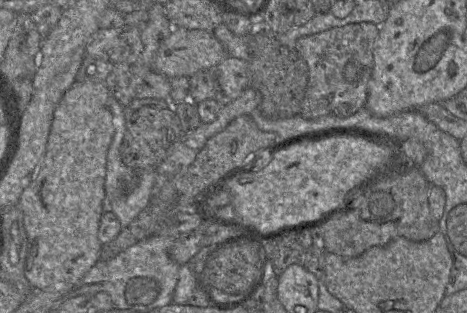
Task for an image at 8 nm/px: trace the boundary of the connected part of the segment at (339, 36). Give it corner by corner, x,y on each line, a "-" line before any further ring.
370,22
351,23
301,37
295,50
308,65
308,83
300,107
307,120
324,116
347,118
365,107
368,83
373,69
373,49
379,26

